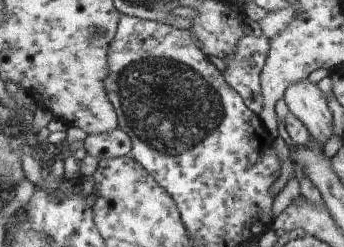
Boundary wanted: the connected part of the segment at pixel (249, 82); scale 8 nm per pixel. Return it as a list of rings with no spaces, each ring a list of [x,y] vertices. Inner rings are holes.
[[[262,35],[240,37],[230,60],[224,60],[226,82],[242,97],[244,104],[259,115],[263,109],[261,70],[269,55],[269,39]]]

